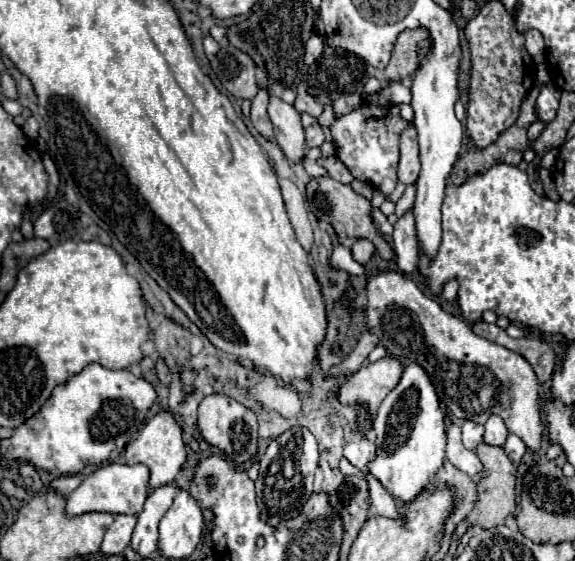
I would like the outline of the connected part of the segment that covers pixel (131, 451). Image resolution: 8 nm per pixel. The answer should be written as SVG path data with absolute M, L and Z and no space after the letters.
M165 410L157 412L153 418L149 418L147 424L143 426L143 430L139 432L139 436L133 442L129 442L127 448L125 448L127 464L141 462L141 464L149 466L151 488L159 488L159 486L165 486L171 480L175 480L175 476L179 474L179 470L185 464L185 458L187 458L187 448L185 448L185 442L183 442L183 430L177 424L175 416L171 412L165 412Z

